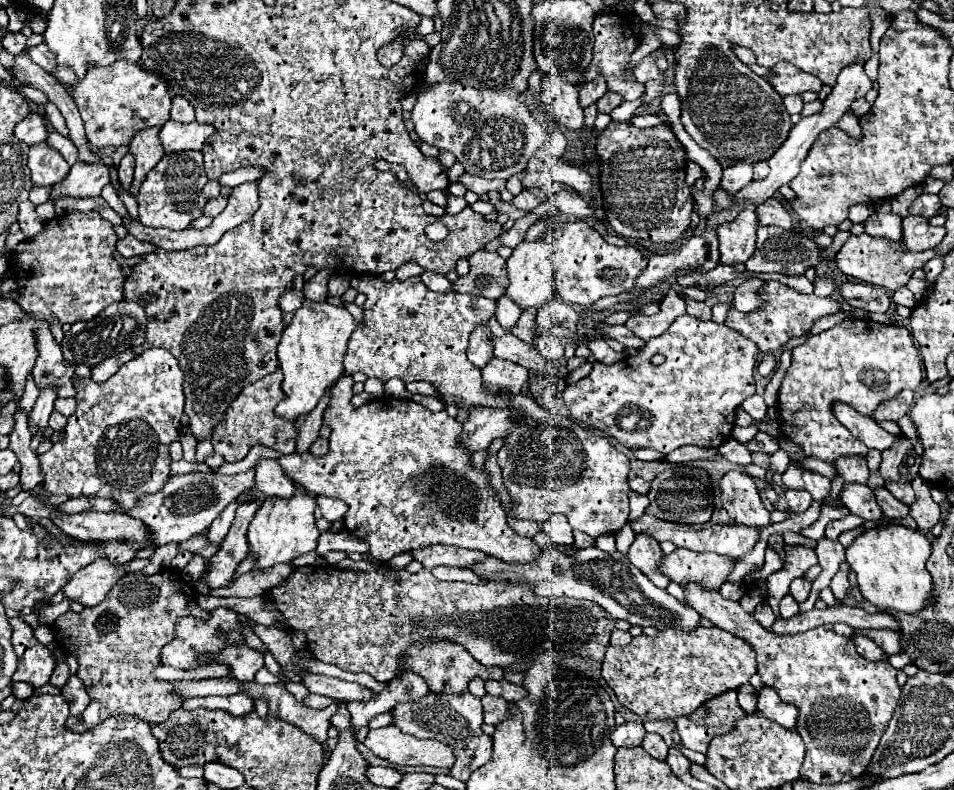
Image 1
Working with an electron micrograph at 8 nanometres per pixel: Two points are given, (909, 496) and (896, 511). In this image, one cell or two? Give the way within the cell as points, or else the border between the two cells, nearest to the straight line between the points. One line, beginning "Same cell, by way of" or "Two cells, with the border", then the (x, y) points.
Two cells, with the border (884, 485), (897, 499), (899, 499), (899, 501), (902, 501), (903, 503), (906, 503), (910, 506)

